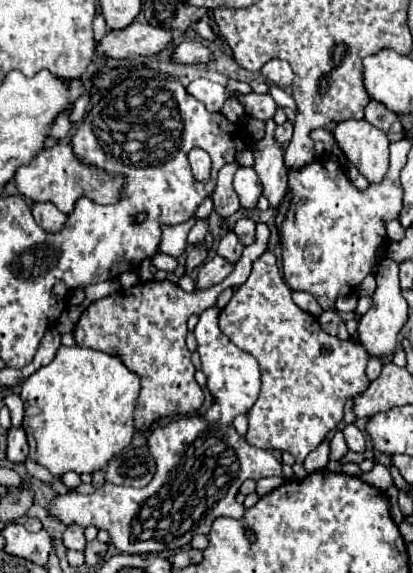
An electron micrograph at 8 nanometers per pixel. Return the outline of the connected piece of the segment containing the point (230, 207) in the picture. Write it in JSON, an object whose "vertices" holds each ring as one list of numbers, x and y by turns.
{"vertices":[[227,163,221,171,219,171,219,179,217,179,217,187,213,191,213,205,215,205,215,211,227,219,229,215,233,215,241,203,239,203,239,197,233,189,233,175,235,171,239,169,237,163]]}

